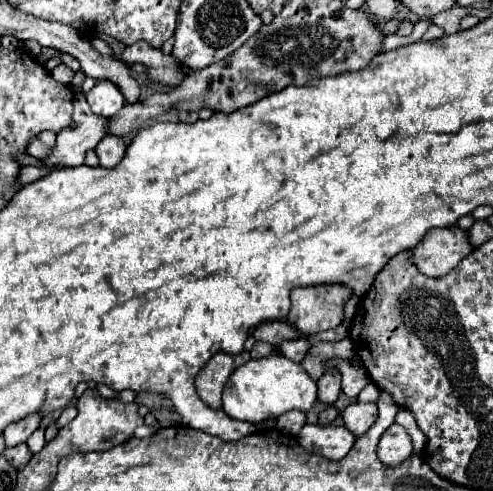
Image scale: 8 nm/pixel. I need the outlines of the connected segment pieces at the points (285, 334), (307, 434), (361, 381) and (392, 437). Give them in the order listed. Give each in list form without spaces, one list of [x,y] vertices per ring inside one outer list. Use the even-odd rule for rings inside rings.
[[[272,321],[272,323],[258,325],[254,329],[254,339],[270,343],[270,345],[280,345],[282,341],[296,339],[296,337],[300,337],[298,331],[292,325],[288,325],[286,321]]]
[[[304,425],[302,431],[298,433],[300,445],[308,453],[322,455],[326,459],[342,459],[356,437],[346,429],[346,427],[334,427],[334,425]]]
[[[332,359],[332,361],[328,361],[328,365],[338,365],[338,367],[340,367],[340,373],[342,373],[342,391],[344,391],[350,399],[356,399],[358,393],[360,393],[360,389],[370,383],[370,377],[368,377],[366,369],[362,369],[362,367],[352,367],[350,361]]]
[[[390,425],[380,443],[378,443],[378,459],[388,465],[388,467],[396,467],[400,465],[404,459],[408,459],[412,455],[412,441],[410,435],[406,433],[404,427],[400,425]]]

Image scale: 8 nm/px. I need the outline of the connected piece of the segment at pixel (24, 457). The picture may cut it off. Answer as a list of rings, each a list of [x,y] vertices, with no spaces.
[[[25,443],[16,445],[16,447],[10,447],[4,451],[4,457],[16,467],[16,469],[22,469],[26,463],[32,458],[27,445]]]

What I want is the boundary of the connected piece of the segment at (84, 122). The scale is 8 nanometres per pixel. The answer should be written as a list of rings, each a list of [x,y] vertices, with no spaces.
[[[82,93],[74,95],[74,113],[72,113],[72,129],[64,129],[58,133],[56,147],[44,165],[58,165],[58,167],[76,167],[84,163],[84,153],[94,149],[102,137],[108,135],[108,121],[106,117],[96,117],[86,97]]]

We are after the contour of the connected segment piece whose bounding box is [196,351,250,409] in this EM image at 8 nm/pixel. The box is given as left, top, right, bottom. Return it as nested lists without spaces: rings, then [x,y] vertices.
[[[242,351],[240,355],[218,353],[208,361],[208,365],[196,375],[198,397],[212,409],[222,409],[222,391],[234,369],[250,361],[250,353]]]

